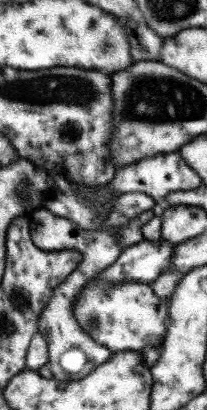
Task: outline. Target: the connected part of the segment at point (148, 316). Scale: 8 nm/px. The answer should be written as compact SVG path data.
M90 282L81 288L71 313L84 333L112 353L140 351L142 348L155 348L162 342L166 332L168 303L158 299L147 284Z

